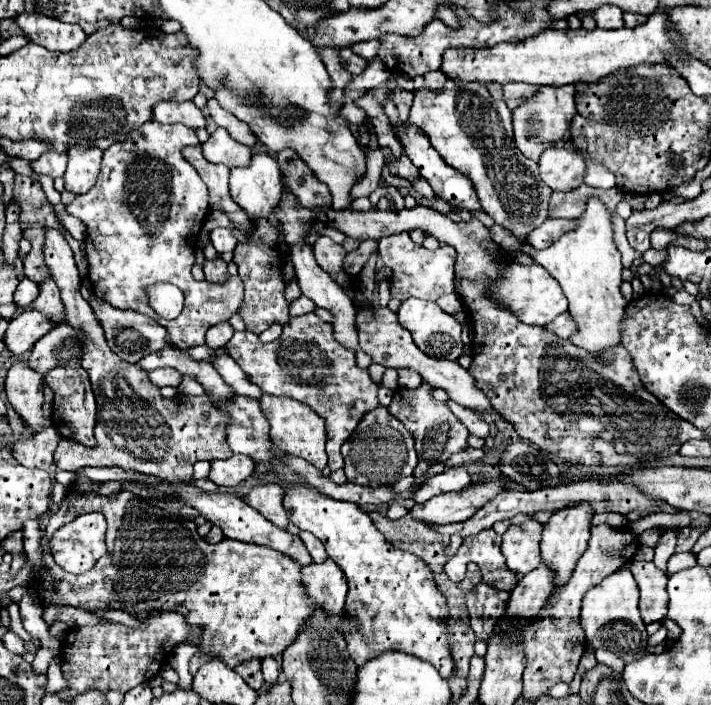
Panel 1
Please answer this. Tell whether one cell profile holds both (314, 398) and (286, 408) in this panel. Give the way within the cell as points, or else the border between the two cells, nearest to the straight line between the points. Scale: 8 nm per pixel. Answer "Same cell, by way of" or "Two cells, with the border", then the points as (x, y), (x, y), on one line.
Two cells, with the border (263, 394), (292, 398), (301, 404), (307, 405), (309, 410), (316, 412), (317, 416), (324, 420), (327, 433), (325, 444), (327, 465)

